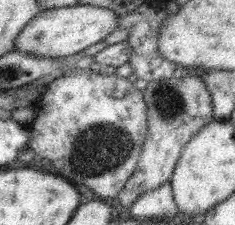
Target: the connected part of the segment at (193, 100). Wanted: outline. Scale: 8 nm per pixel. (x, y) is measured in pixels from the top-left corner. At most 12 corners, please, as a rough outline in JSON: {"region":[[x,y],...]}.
{"region":[[201,76],[150,81],[147,140],[121,205],[171,181],[214,120]]}

